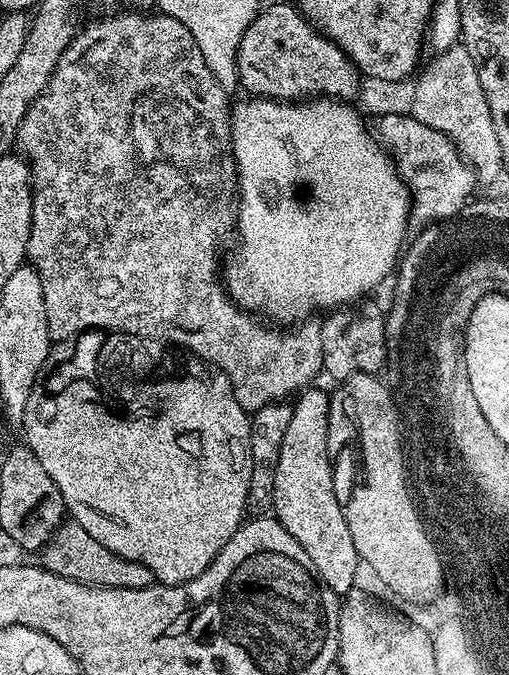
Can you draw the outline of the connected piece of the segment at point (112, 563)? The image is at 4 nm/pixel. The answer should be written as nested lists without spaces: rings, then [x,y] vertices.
[[[65,522],[57,528],[56,533],[42,549],[43,568],[58,574],[62,578],[70,578],[79,584],[93,584],[96,588],[125,588],[126,590],[142,590],[154,583],[154,577],[146,566],[138,562],[130,562],[102,546],[95,538],[90,538],[82,526],[74,522]]]

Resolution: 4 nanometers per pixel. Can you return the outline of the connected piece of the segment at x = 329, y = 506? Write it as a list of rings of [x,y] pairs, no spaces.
[[[309,386],[295,397],[290,414],[290,426],[282,438],[282,454],[278,454],[278,470],[274,470],[274,490],[271,511],[276,519],[294,534],[298,546],[310,554],[310,562],[318,574],[338,594],[347,594],[357,587],[356,567],[362,561],[354,550],[350,526],[344,517],[342,500],[336,497],[332,481],[332,460],[328,457],[328,419],[332,401],[329,393]]]

